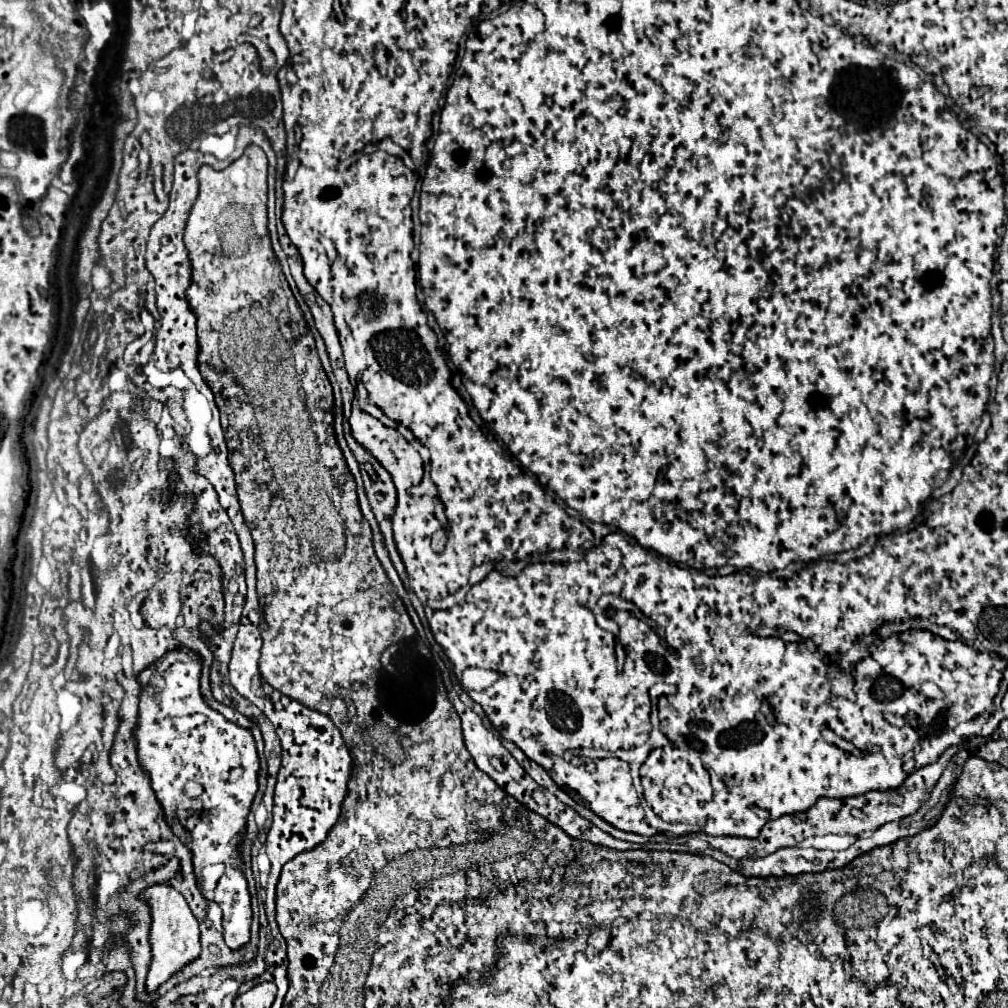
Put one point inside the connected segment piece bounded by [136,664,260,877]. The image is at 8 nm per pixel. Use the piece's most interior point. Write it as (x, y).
(207, 754)

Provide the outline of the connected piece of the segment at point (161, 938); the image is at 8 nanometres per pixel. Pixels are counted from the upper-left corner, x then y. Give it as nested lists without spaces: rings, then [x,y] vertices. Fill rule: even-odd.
[[[166,884],[150,886],[142,892],[142,898],[152,906],[152,930],[150,930],[152,962],[146,978],[146,988],[148,992],[156,992],[156,988],[162,982],[166,982],[182,966],[200,956],[200,930],[198,930],[198,920],[194,918],[188,902],[172,886]]]

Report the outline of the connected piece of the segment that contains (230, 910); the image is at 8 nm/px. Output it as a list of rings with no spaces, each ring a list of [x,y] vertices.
[[[226,868],[226,874],[220,878],[218,886],[204,896],[216,902],[224,912],[224,938],[232,950],[244,946],[250,938],[250,894],[244,874],[234,868]]]

